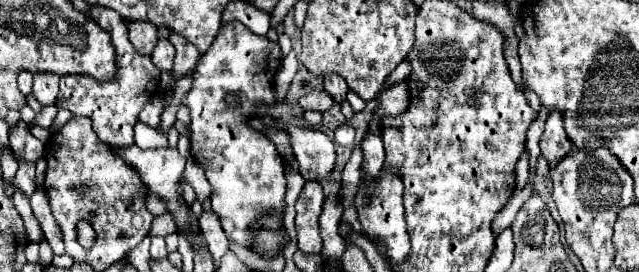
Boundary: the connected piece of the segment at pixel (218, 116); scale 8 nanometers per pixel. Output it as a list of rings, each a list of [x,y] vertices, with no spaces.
[[[241,22],[221,26],[211,48],[199,58],[191,90],[183,104],[191,110],[191,154],[211,184],[211,206],[225,234],[243,246],[255,236],[257,252],[275,252],[285,246],[285,230],[251,230],[251,224],[269,210],[285,212],[285,166],[275,144],[253,130],[247,120],[261,104],[273,104],[273,80],[281,64],[281,48],[265,36],[253,34]]]

